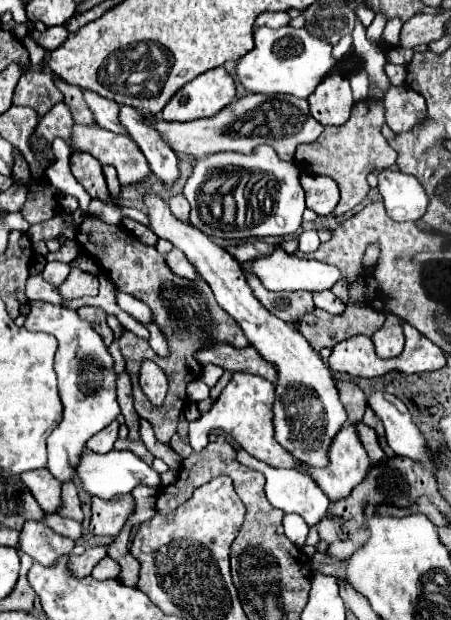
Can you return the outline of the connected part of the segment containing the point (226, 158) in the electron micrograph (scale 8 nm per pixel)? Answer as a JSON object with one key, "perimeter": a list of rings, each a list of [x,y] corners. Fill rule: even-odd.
{"perimeter":[[[269,144],[257,146],[251,154],[239,154],[239,152],[217,152],[209,154],[193,166],[193,174],[189,176],[183,196],[191,204],[191,224],[199,228],[207,236],[217,238],[259,238],[259,236],[291,236],[301,226],[301,216],[305,212],[305,192],[299,184],[299,168],[293,162],[285,162],[277,156],[277,152]],[[245,172],[251,172],[249,186],[251,186],[251,198],[247,198],[247,206],[251,204],[251,218],[249,226],[237,226],[235,230],[221,230],[217,222],[209,222],[205,218],[205,206],[201,206],[201,182],[209,182],[209,178],[235,178],[245,176]]]}

